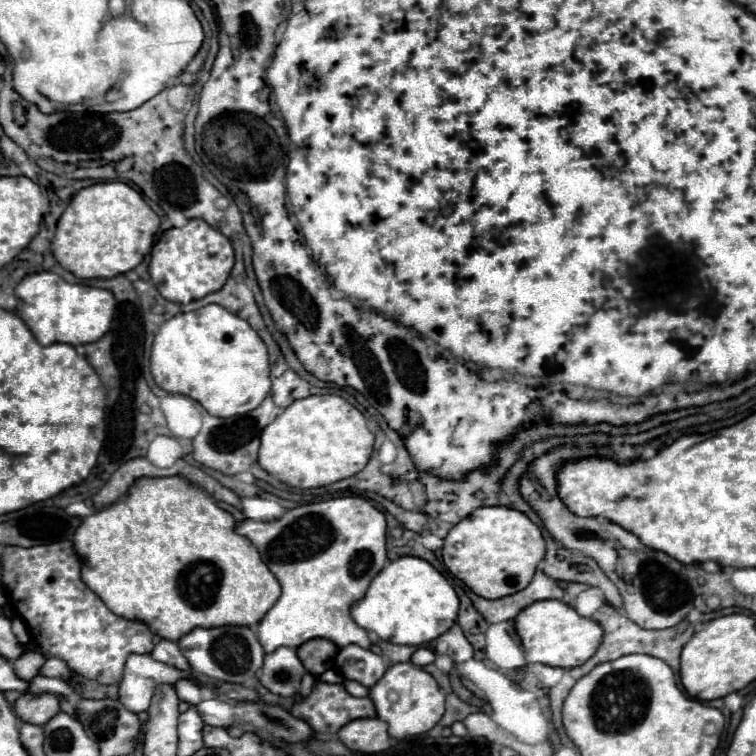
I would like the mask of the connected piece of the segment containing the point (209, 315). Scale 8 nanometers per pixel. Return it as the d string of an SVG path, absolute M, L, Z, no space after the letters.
M209 304L195 312L181 312L159 326L151 350L151 374L157 386L163 388L165 392L191 396L211 416L219 416L219 418L251 412L267 398L271 388L269 358L267 358L265 344L243 318L231 314L227 308L219 304Z

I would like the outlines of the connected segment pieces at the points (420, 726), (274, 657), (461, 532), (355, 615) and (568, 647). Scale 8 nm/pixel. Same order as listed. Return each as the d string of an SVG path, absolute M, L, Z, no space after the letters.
M393 664L385 676L371 688L371 700L375 702L377 716L389 724L389 736L403 740L429 732L445 712L445 694L437 686L435 678L413 664Z
M279 648L273 654L265 656L265 664L261 668L261 684L279 696L293 696L299 686L305 668L297 656L295 648Z
M505 506L477 508L471 516L451 528L443 546L443 564L450 574L463 580L477 596L491 600L527 588L543 556L545 540L539 526L523 512Z
M401 556L393 562L389 562L369 584L365 596L357 600L351 606L351 618L355 620L357 626L361 626L367 632L375 632L381 640L393 642L393 644L409 644L409 646L421 646L425 642L435 640L447 628L455 624L459 610L459 598L453 590L453 586L445 580L443 574L439 574L427 560L415 558L415 556Z
M539 600L527 606L515 618L515 632L525 648L527 662L541 662L559 668L575 668L587 662L603 638L603 630L595 620L581 618L569 604L561 600Z

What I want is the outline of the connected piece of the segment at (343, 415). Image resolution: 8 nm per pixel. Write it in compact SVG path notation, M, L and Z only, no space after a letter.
M325 394L325 396L309 396L303 400L295 400L281 416L277 416L261 434L259 448L259 466L267 470L273 478L293 486L293 488L319 488L329 486L333 482L355 476L365 468L373 452L373 432L367 428L365 416L341 396Z

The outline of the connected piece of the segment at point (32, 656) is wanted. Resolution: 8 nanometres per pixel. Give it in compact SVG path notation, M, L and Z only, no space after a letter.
M27 650L21 658L13 660L13 668L17 672L19 678L23 680L33 680L39 674L39 668L45 664L45 656L35 652L35 650Z

